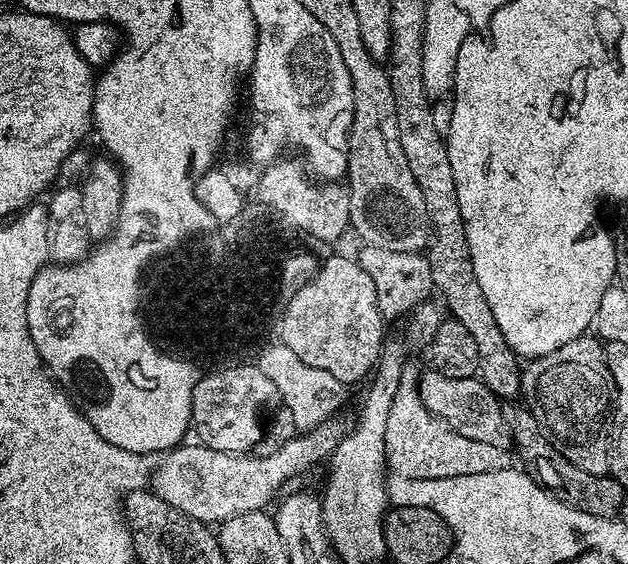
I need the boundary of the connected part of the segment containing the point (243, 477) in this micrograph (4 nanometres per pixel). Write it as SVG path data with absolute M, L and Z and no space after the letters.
M329 420L312 430L297 433L297 438L286 439L269 454L231 454L218 452L203 444L181 444L159 459L156 469L152 471L150 489L170 504L170 508L178 508L178 512L205 524L219 524L251 510L264 510L267 502L281 493L279 490L283 482L323 458L324 461L331 459L345 433L336 420Z

